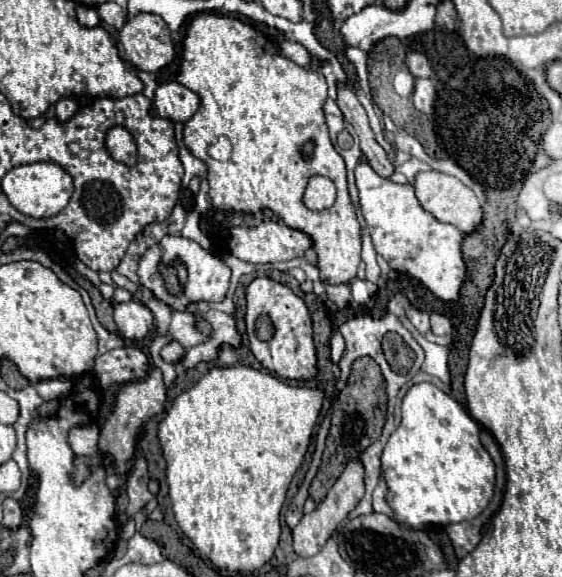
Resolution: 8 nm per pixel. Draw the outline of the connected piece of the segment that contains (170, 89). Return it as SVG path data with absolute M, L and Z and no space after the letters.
M170 81L156 89L154 113L172 121L188 121L200 107L200 97L188 87Z

